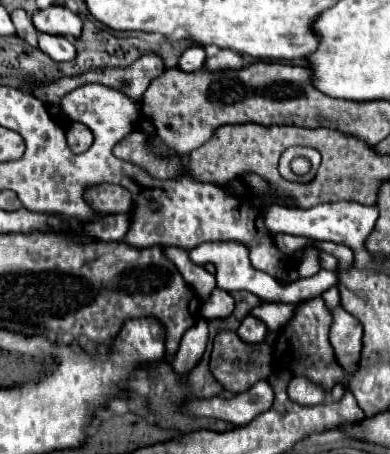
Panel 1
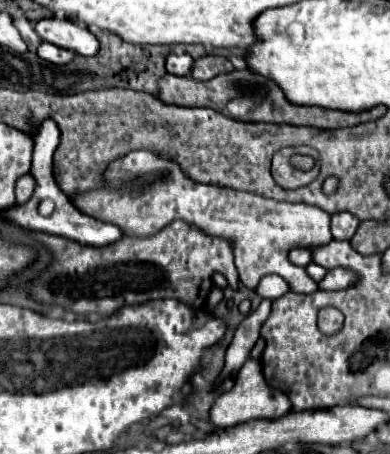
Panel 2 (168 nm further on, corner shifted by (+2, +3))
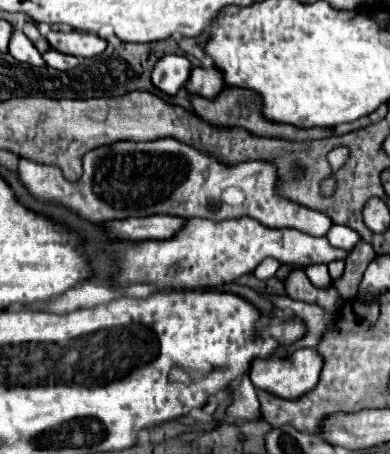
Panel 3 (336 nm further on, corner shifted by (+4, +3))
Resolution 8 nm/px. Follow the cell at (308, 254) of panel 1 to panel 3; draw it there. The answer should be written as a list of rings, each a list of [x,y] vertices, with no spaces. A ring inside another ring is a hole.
[[[308,265],[304,271],[306,271],[308,279],[310,279],[314,285],[318,285],[318,287],[328,287],[328,285],[332,283],[326,265]]]

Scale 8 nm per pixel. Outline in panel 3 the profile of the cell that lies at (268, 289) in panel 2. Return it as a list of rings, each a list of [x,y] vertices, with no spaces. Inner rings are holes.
[[[266,259],[266,261],[262,261],[262,263],[256,267],[256,279],[260,279],[260,281],[272,279],[274,273],[278,271],[278,267],[280,267],[280,263],[278,263],[276,259]]]

